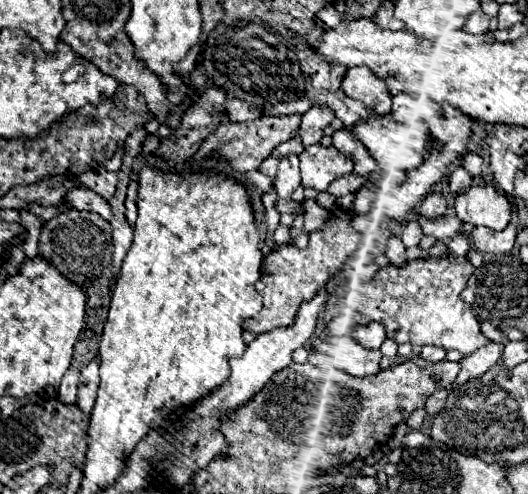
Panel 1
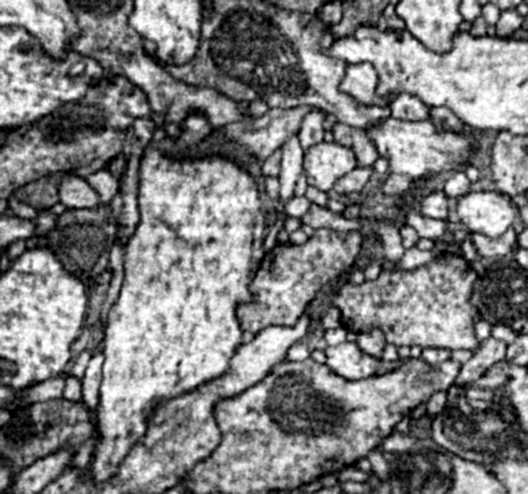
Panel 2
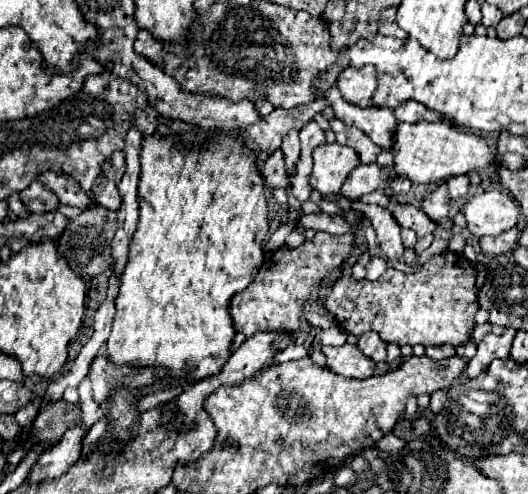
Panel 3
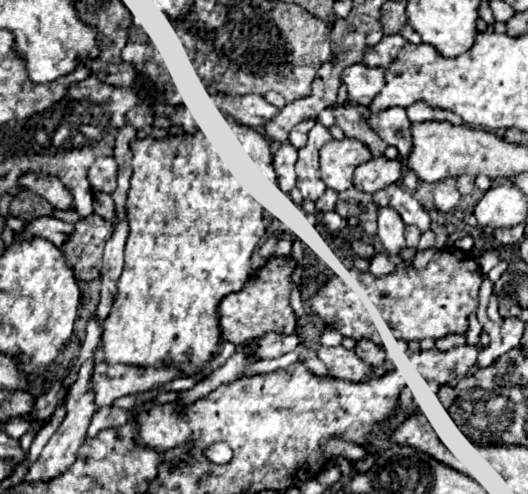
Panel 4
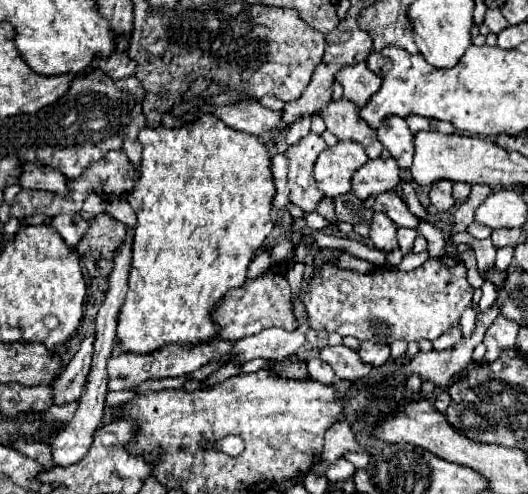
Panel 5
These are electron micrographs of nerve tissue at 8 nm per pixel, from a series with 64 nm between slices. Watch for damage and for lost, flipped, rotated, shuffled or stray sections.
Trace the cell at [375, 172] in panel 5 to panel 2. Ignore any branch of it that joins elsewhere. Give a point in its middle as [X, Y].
[356, 180]

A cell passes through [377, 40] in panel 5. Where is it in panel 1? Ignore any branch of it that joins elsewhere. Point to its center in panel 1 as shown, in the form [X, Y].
[385, 17]

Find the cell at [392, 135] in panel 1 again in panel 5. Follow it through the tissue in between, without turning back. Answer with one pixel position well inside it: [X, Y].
[461, 157]

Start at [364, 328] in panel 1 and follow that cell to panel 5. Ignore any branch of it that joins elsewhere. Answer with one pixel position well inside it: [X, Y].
[377, 354]

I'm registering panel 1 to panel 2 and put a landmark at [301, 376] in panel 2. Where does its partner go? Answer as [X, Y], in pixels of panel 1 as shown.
[300, 380]

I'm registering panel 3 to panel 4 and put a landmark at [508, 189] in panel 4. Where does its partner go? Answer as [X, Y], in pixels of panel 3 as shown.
[503, 193]

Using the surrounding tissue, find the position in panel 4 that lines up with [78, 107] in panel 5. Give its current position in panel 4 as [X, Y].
[70, 113]

